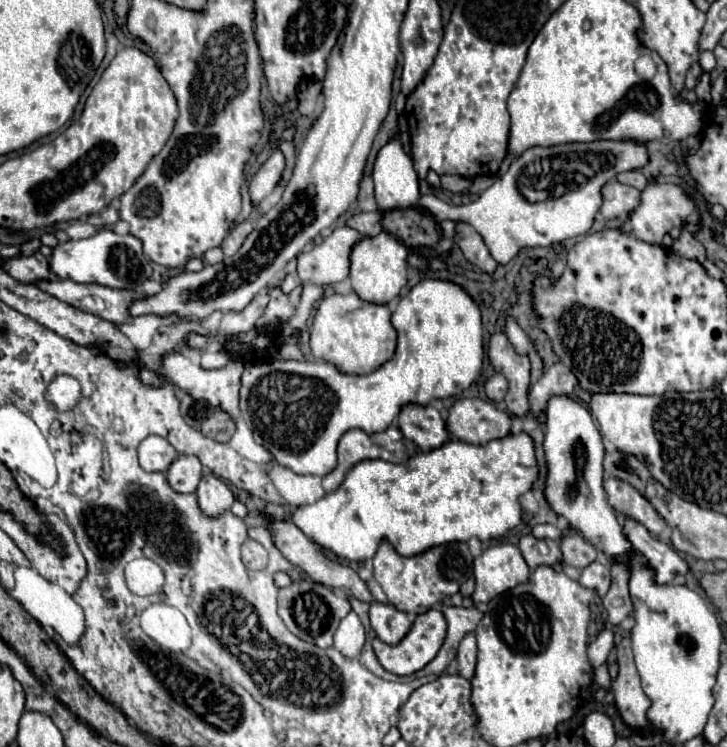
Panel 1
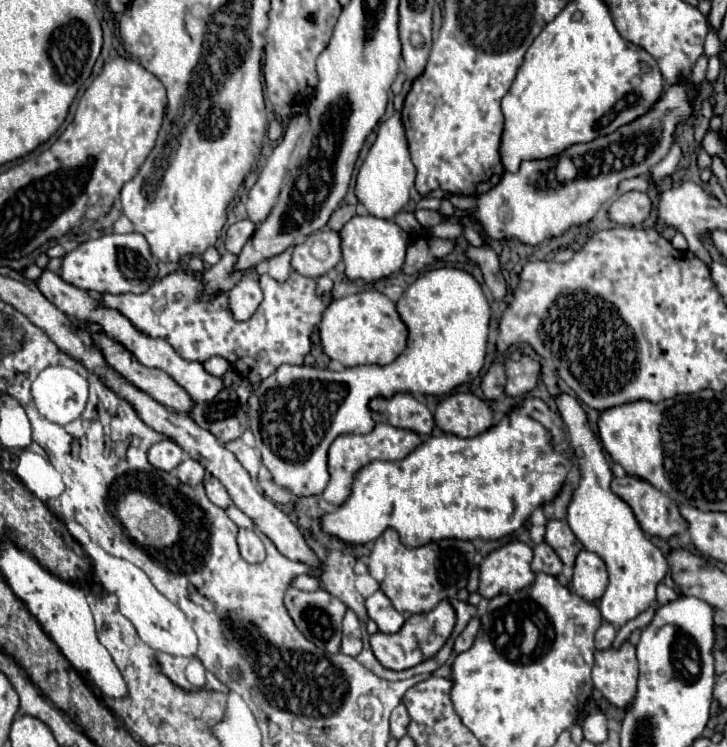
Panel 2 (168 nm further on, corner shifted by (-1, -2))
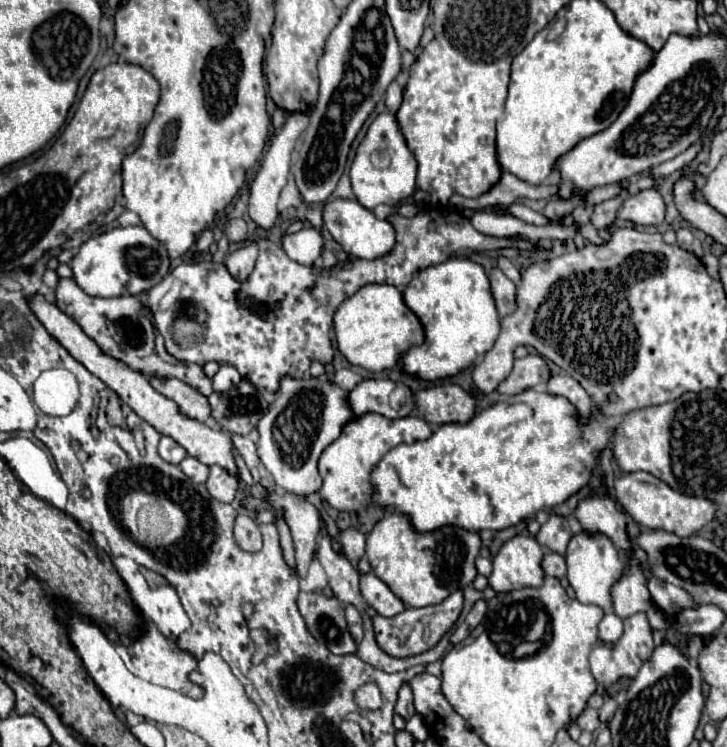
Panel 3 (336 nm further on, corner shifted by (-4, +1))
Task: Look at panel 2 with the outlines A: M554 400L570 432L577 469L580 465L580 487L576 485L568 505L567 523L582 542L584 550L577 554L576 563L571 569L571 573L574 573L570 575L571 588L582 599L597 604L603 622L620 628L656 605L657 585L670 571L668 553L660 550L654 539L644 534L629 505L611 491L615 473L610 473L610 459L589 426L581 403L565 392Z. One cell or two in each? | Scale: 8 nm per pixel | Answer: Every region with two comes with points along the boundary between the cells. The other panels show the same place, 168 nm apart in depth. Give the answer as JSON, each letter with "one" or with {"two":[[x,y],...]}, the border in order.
{"A":{"two":[[584,550],[587,549],[594,552],[601,559],[608,575],[608,584],[596,603]]}}

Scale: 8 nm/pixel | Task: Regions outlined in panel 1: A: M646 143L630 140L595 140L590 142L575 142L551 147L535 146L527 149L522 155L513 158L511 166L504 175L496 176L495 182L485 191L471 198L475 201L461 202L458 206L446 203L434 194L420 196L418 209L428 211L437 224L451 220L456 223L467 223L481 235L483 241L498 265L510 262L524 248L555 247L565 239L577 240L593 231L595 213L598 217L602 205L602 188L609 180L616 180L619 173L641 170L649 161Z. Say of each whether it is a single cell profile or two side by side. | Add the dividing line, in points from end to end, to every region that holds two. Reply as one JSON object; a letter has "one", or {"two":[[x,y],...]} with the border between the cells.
{"A":"one"}

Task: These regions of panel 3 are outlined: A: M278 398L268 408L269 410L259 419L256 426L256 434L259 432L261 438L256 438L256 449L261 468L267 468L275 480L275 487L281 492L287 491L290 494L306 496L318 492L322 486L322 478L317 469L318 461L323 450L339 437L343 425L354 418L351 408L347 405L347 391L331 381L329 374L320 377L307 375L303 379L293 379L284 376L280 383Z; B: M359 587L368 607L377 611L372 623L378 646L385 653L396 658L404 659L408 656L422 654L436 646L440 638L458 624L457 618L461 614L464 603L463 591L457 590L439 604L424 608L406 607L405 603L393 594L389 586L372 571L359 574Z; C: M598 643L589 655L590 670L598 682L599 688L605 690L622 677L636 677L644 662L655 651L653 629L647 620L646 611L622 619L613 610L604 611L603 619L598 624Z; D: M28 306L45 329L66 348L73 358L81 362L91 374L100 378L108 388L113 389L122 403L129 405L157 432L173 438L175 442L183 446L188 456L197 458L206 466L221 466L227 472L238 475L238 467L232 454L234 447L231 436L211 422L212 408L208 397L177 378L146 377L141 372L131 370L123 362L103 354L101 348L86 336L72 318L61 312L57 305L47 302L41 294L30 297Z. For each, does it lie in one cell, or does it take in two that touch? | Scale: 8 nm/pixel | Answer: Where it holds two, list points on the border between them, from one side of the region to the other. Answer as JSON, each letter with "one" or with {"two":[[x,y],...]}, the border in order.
{"A":"one","B":{"two":[[406,607],[390,617],[377,614]]},"C":{"two":[[624,619],[622,633],[616,642],[611,644],[599,642]]},"D":{"two":[[148,377],[148,381],[170,399],[182,413],[198,421],[210,422]]}}

